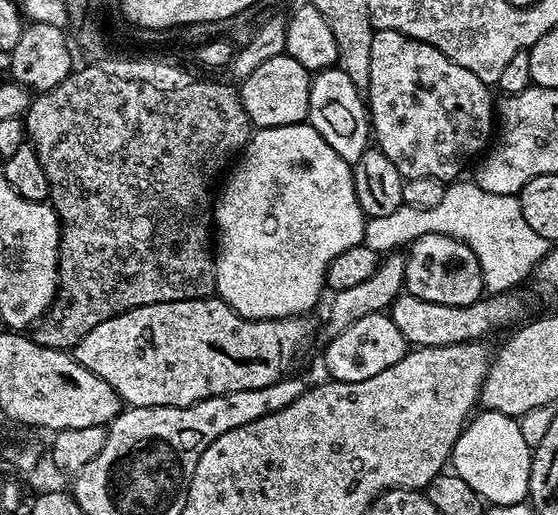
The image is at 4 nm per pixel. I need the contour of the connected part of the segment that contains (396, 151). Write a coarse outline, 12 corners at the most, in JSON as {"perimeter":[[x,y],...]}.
{"perimeter":[[375,32],[375,146],[403,179],[456,174],[489,146],[489,84]]}

